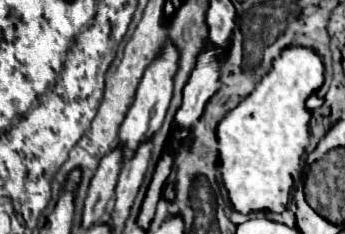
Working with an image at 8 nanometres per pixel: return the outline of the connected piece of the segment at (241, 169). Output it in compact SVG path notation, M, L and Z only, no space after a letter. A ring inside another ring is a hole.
M285 47L281 55L273 61L267 75L255 85L253 93L247 95L235 109L231 109L223 121L217 125L217 139L219 139L219 161L221 161L221 177L229 199L239 213L253 213L253 211L285 211L293 181L301 179L303 165L305 165L305 151L309 145L309 119L311 111L307 109L305 101L313 95L325 81L325 67L321 55L311 47Z

